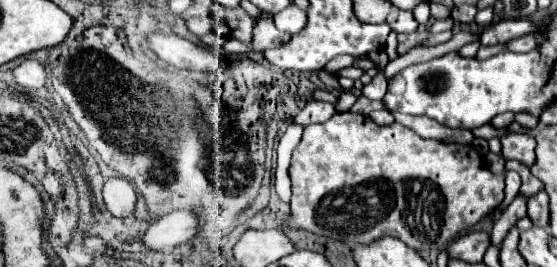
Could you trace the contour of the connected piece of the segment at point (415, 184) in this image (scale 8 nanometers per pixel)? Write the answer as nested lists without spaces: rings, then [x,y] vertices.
[[[336,113],[322,125],[308,125],[292,153],[290,179],[294,213],[290,219],[298,219],[300,229],[334,239],[354,235],[354,243],[392,235],[416,251],[444,249],[456,233],[476,225],[504,201],[504,175],[494,175],[472,145],[422,139],[404,125],[380,127],[360,113]]]

